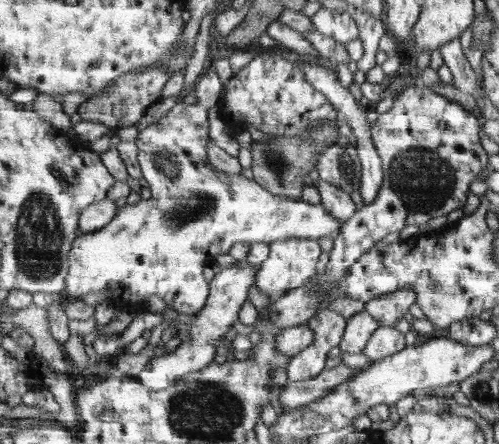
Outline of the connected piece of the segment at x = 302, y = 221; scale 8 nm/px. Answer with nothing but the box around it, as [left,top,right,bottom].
[65,66,345,315]

